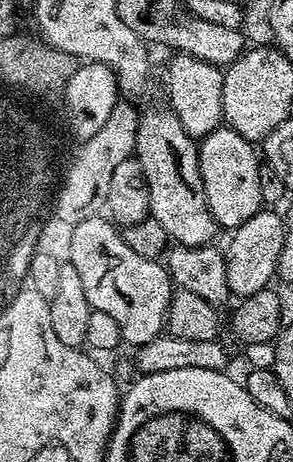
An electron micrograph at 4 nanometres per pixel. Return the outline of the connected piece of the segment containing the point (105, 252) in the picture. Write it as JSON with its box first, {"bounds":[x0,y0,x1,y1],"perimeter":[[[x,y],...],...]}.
{"bounds":[67,215,173,346],"perimeter":[[[102,215],[85,218],[80,224],[70,229],[71,241],[67,244],[69,263],[81,277],[81,287],[85,290],[85,298],[89,298],[92,309],[101,314],[110,314],[121,326],[123,344],[138,346],[145,342],[153,342],[164,331],[167,322],[167,311],[171,305],[173,285],[167,269],[159,260],[141,258],[130,246],[125,246],[123,233],[110,219]]]}

